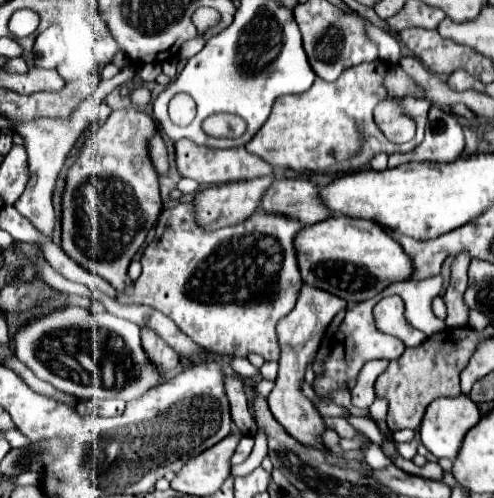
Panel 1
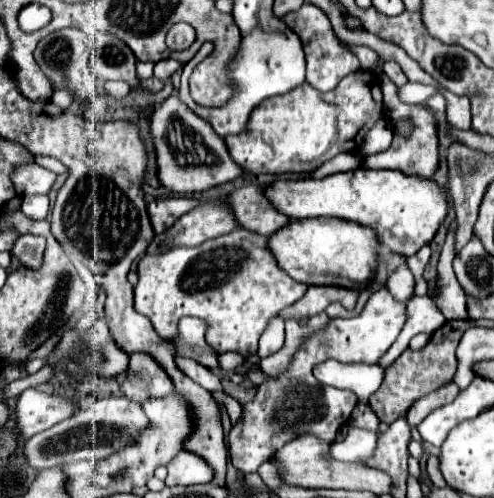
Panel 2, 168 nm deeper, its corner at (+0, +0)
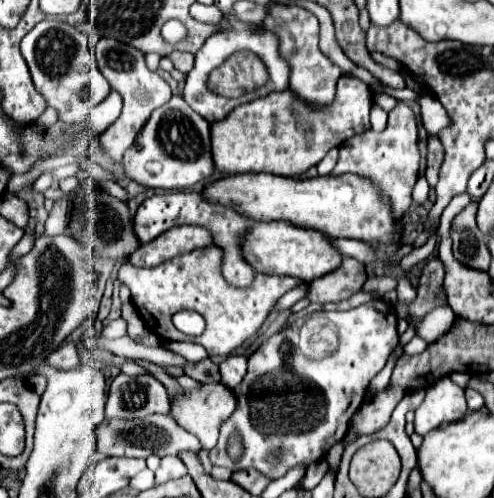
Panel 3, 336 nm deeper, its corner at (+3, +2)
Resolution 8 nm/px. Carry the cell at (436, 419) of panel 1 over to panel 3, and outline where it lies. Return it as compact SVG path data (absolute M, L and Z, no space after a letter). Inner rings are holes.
M450 377L440 379L440 383L432 385L426 391L426 399L416 409L416 433L426 435L432 429L460 421L466 415L466 399L464 389L460 389L456 383L450 381Z

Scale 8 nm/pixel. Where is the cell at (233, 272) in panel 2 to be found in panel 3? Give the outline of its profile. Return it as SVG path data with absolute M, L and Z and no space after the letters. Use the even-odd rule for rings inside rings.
M208 245L174 259L168 259L156 267L134 267L124 263L118 271L120 283L128 285L132 291L132 303L146 321L148 329L160 339L168 341L192 341L200 343L210 357L228 357L234 349L242 347L256 331L262 327L264 319L272 311L276 299L290 289L302 285L300 279L278 277L278 275L254 275L248 287L232 287L222 275L222 249L218 245ZM180 309L192 309L206 319L206 331L198 337L180 333L172 325L172 315Z

